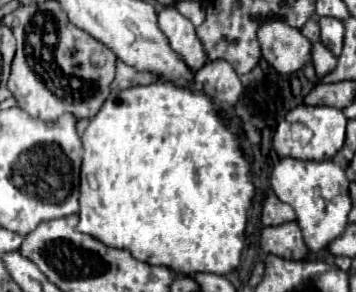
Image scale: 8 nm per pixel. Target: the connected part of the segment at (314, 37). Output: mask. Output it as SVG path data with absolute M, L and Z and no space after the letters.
M314 17L306 21L306 25L302 27L302 33L304 33L304 37L308 37L312 43L320 41L320 27L318 27L318 23L316 23Z

